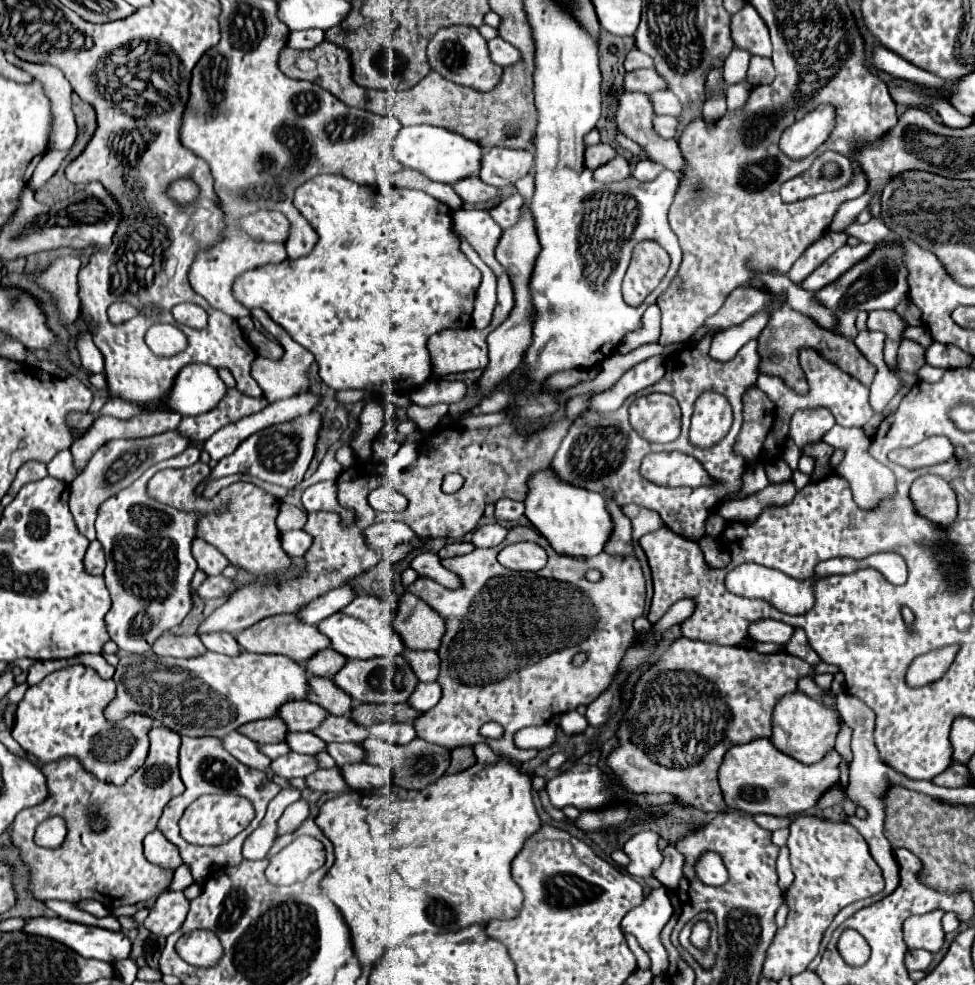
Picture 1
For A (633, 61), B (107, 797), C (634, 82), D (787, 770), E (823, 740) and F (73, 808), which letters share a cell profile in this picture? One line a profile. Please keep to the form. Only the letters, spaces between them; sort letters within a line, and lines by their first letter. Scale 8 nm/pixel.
A
B F
C
D
E

